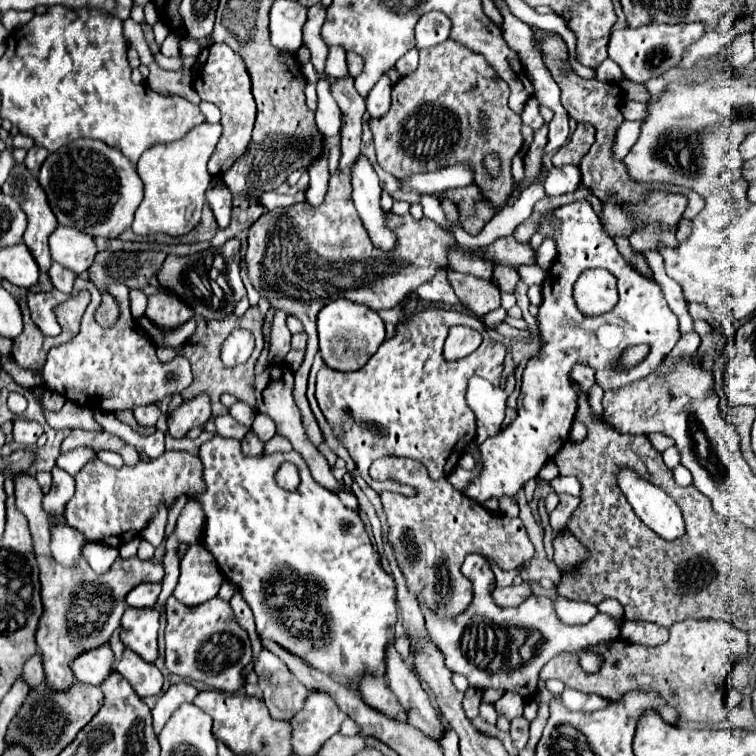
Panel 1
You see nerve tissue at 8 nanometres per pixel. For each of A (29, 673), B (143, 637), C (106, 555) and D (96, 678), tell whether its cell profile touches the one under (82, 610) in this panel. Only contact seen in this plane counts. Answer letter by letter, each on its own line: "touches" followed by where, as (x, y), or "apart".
A: touches (40, 665)
B: touches (122, 615)
C: touches (93, 569)
D: touches (80, 655)

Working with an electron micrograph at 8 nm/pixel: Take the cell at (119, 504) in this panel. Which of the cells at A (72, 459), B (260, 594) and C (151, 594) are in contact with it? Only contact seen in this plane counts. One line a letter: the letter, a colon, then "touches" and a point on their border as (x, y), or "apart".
A: touches (84, 465)
B: touches (203, 478)
C: apart

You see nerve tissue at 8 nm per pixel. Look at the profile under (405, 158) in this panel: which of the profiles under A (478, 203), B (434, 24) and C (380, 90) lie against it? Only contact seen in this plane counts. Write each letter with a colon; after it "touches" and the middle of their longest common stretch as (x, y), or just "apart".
A: touches (483, 196)
B: touches (434, 45)
C: touches (389, 106)

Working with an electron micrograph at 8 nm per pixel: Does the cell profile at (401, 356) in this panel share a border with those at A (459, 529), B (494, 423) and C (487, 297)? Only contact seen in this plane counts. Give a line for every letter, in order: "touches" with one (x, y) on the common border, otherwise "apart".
A: touches (399, 493)
B: touches (469, 405)
C: touches (468, 311)

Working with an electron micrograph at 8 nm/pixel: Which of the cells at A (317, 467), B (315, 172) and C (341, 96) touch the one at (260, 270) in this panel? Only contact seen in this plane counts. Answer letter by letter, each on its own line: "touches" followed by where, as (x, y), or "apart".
A: touches (301, 412)
B: touches (323, 198)
C: touches (343, 173)

